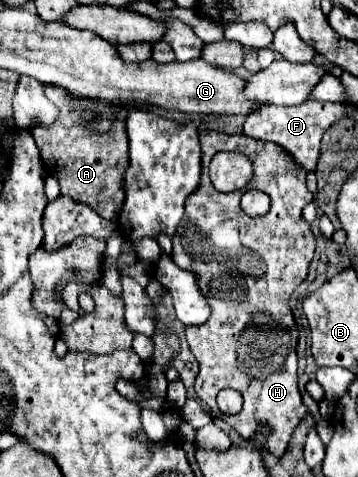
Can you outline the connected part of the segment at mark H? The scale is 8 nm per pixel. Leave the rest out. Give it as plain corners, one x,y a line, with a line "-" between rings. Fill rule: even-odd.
200,130
200,146
200,186
186,198
186,212
172,238
172,260
182,270
196,274
200,292
212,310
204,324
186,328
190,350
200,364
194,388
210,412
218,414
246,440
254,438
262,424
268,424
270,434
264,438
262,448
280,458
288,448
292,432
310,412
298,388
298,328
288,302
296,286
308,278
308,266
316,250
314,234
302,218
302,208
314,196
306,188
304,170
290,164
284,150
274,142
260,142
244,134
222,134
220,146
218,132
-
220,148
240,152
252,162
254,176
242,190
222,194
210,184
208,164
-
246,190
262,190
270,196
270,210
264,218
250,218
242,212
240,198
-
224,388
238,390
244,398
242,410
234,416
218,412
216,397

